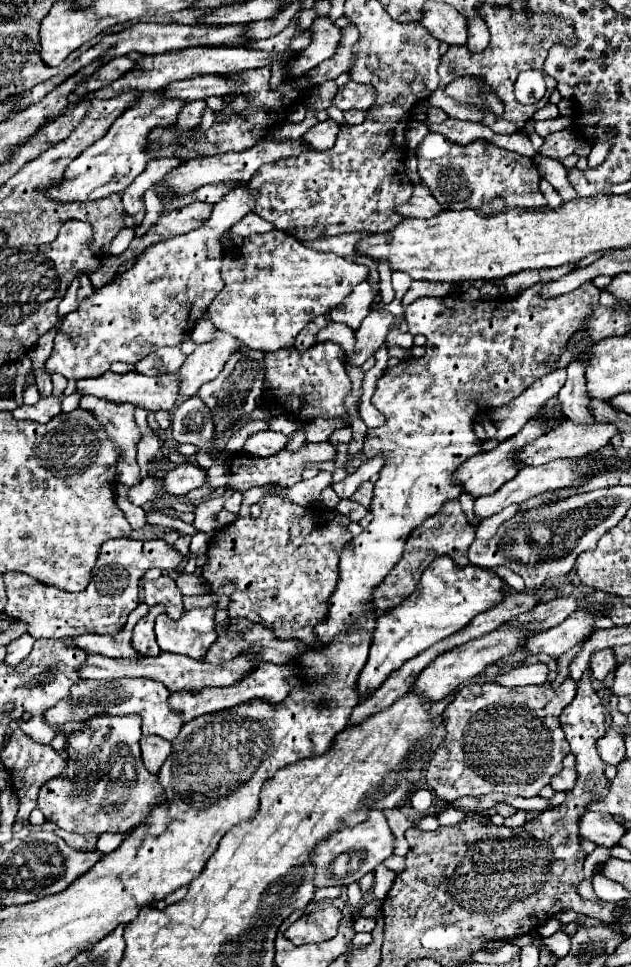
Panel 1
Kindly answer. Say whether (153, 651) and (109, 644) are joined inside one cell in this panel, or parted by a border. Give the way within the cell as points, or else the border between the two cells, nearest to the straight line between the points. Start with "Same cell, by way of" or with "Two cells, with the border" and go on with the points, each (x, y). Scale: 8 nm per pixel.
Two cells, with the border (140, 656), (131, 645), (133, 629), (147, 615), (150, 608)

